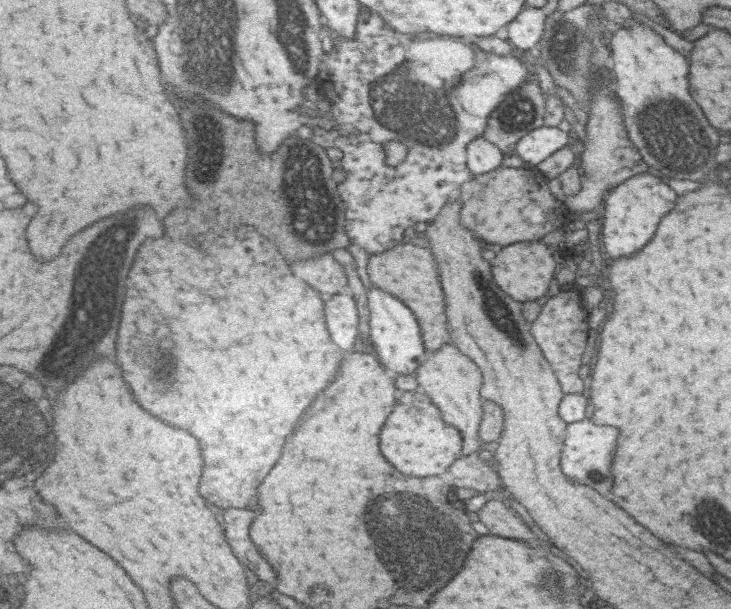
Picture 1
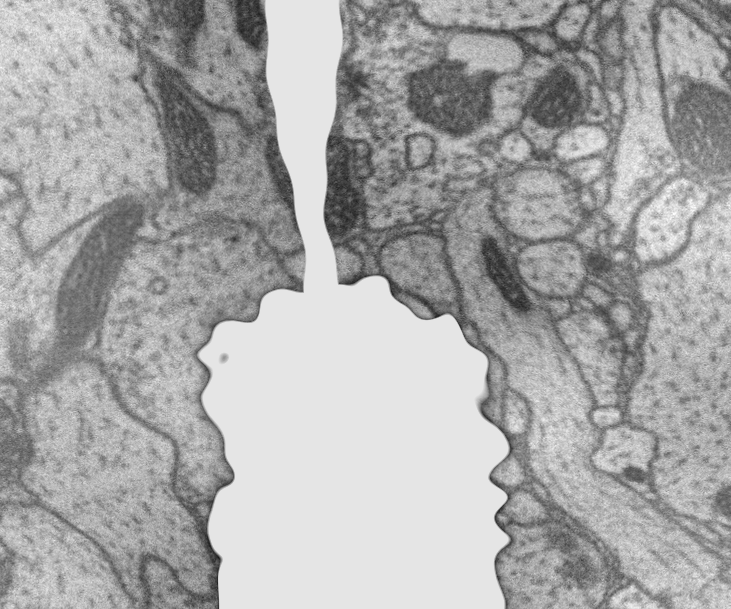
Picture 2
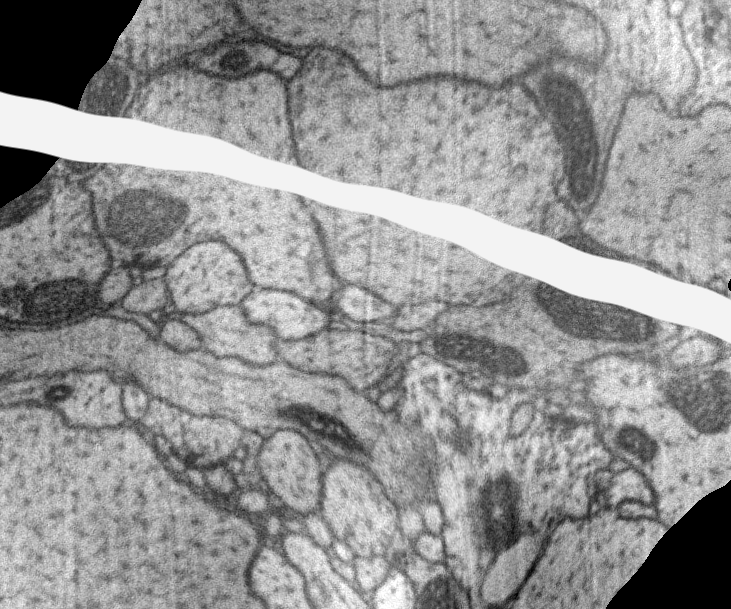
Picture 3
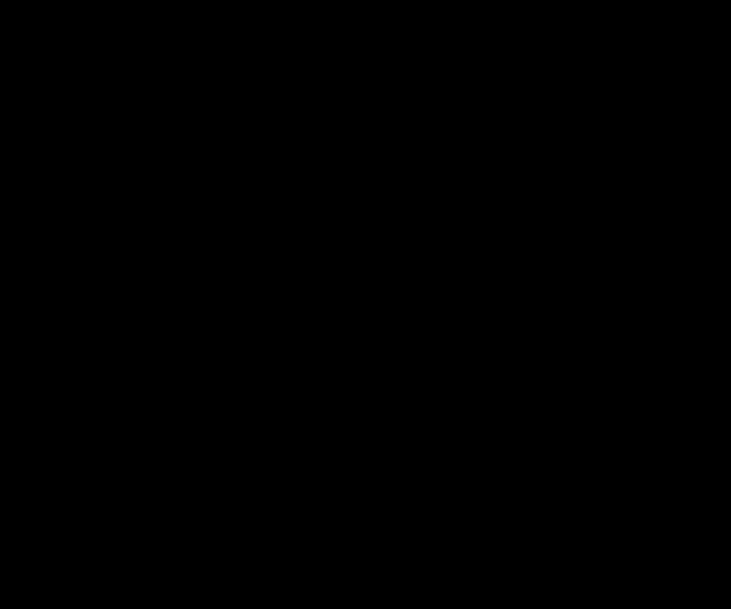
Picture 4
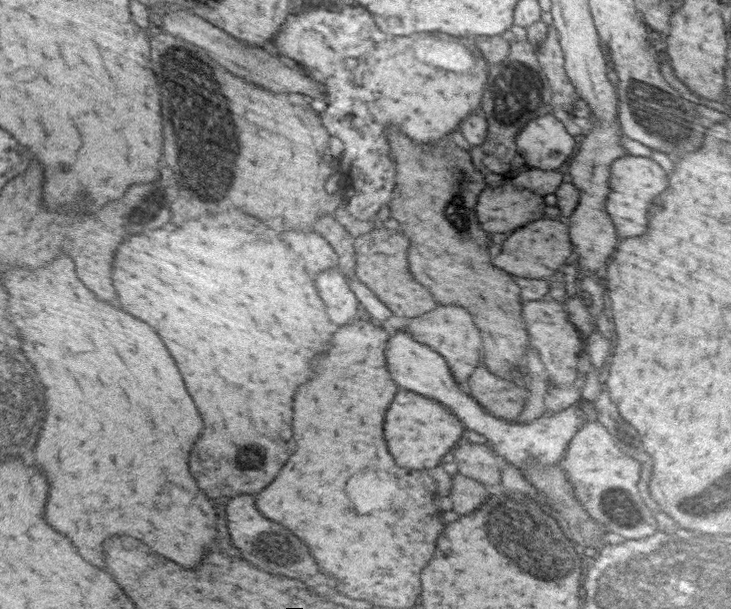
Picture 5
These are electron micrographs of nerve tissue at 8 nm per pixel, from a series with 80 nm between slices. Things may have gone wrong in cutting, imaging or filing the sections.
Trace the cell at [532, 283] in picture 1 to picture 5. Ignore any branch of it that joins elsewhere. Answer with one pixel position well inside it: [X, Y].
[534, 253]

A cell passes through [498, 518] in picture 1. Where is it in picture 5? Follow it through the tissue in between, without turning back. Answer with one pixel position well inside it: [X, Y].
[467, 495]

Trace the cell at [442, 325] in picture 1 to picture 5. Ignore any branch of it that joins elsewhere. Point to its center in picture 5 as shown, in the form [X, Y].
[383, 257]

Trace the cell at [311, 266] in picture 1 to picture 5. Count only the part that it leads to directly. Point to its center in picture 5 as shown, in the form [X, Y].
[321, 256]

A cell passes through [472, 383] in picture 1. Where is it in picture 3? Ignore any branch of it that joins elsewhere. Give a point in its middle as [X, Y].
[223, 334]

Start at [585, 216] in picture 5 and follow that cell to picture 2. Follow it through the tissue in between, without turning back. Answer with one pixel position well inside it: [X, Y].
[645, 160]

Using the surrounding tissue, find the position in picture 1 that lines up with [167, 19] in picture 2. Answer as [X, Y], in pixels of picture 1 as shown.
[193, 25]

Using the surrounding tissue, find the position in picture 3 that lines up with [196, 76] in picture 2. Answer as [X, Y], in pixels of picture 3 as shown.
[619, 356]

